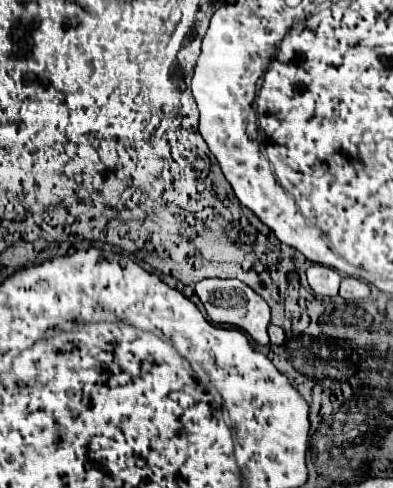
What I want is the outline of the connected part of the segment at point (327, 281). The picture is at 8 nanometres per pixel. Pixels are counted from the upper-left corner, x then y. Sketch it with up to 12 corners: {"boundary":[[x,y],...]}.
{"boundary":[[323,265],[307,269],[307,281],[315,293],[335,297],[341,275]]}

